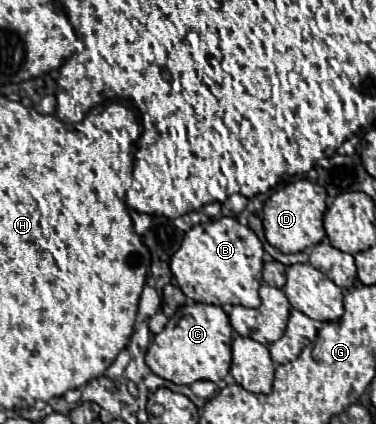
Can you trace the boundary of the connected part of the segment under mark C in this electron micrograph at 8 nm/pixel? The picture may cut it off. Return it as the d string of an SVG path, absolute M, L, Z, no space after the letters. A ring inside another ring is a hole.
M186 304L180 306L168 320L166 328L156 334L146 352L150 370L174 384L192 384L196 380L220 382L230 370L232 358L232 326L226 312L214 304Z

